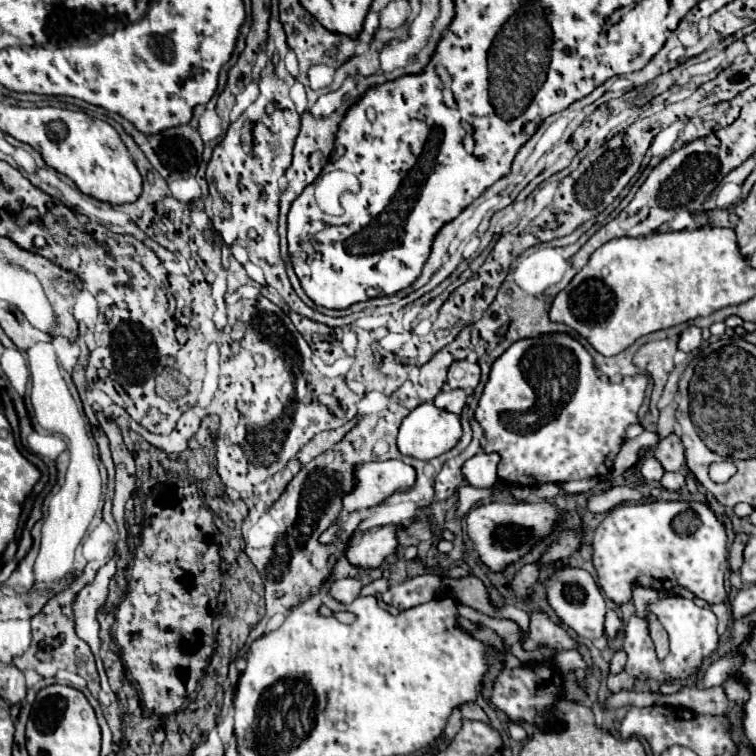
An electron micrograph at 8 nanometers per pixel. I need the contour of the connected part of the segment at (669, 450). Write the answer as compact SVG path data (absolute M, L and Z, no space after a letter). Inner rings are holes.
M669 434L667 438L661 438L653 450L653 456L661 462L663 470L681 470L685 464L683 456L683 444L677 434Z

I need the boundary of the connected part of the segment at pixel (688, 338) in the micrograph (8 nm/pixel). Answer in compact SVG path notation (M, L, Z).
M697 326L685 328L681 338L679 338L679 350L693 352L699 344L701 344L701 328L697 328Z

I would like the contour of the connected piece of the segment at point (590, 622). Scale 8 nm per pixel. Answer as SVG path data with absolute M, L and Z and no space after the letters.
M559 566L555 570L555 574L547 580L547 596L549 596L549 604L553 606L557 616L569 628L573 628L577 632L577 636L587 638L587 640L595 640L595 638L603 636L603 622L605 622L607 606L605 606L605 598L601 594L599 586L595 584L595 580L591 578L591 574L587 570Z

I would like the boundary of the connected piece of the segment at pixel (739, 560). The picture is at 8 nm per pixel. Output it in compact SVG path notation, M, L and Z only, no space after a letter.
M737 534L737 540L733 542L731 546L731 552L729 552L729 564L733 570L739 570L743 566L743 548L747 544L749 536L747 534Z

